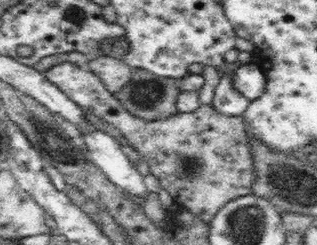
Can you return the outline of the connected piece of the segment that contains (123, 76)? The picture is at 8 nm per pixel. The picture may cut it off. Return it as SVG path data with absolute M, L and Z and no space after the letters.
M101 56L91 57L91 62L85 65L112 92L118 92L133 78L132 68L121 59Z

